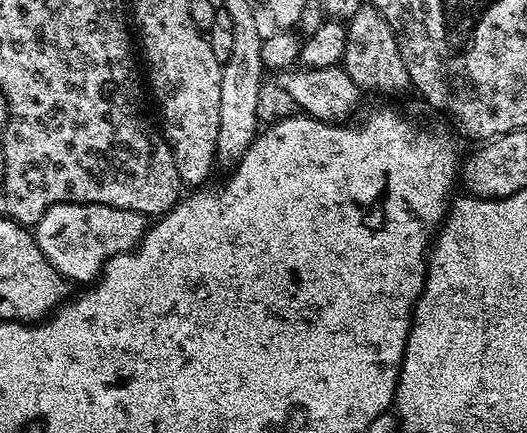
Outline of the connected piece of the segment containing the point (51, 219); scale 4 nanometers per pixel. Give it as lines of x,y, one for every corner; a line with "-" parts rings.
64,202
43,212
35,224
35,237
43,256
70,283
89,284
100,275
105,263
115,256
128,254
141,243
147,229
146,215
103,204

